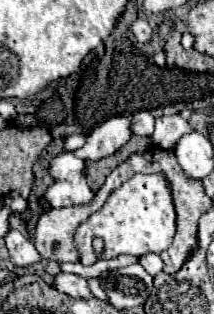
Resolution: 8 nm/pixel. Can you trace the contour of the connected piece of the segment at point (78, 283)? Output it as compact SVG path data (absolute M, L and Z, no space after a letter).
M64 272L56 274L54 288L72 298L92 298L92 292L88 290L88 282L76 274L64 274Z

